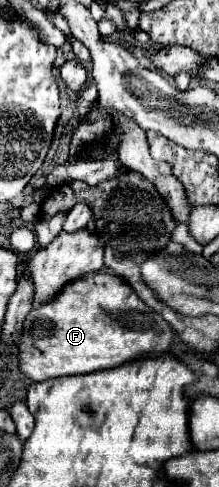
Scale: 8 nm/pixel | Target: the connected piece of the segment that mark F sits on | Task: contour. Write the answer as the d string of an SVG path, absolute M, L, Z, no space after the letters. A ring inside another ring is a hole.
M110 273L82 275L64 285L56 299L32 309L26 319L18 341L18 369L32 381L46 381L64 375L84 375L100 369L118 367L140 355L160 355L170 349L174 339L172 327L152 311L122 279Z

